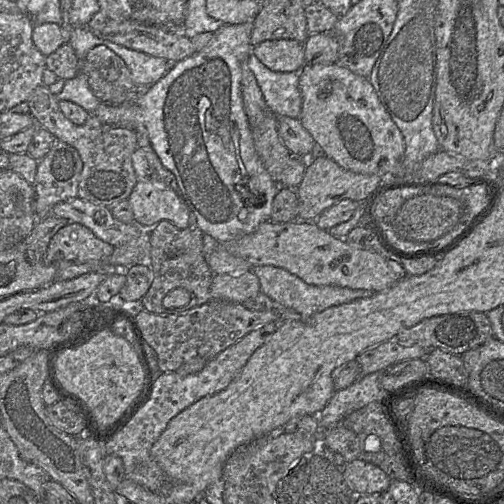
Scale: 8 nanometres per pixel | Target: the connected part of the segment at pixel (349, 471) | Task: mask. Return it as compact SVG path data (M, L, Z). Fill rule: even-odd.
M354 460L346 464L343 476L355 495L381 495L391 484L391 479L378 466Z

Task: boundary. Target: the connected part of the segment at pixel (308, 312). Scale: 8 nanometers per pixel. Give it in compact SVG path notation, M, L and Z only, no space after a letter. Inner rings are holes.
M270 265L252 266L251 271L259 279L260 292L267 295L273 301L293 309L302 317L310 318L314 314L322 312L329 307L349 303L360 298L369 298L375 295L374 291L365 289L350 289L334 285L316 286L307 284L287 270Z

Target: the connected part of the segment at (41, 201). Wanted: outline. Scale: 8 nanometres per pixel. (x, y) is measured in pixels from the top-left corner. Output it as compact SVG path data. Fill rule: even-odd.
M56 138L49 152L38 161L35 190L35 214L43 219L54 205L77 197L83 162L78 151Z

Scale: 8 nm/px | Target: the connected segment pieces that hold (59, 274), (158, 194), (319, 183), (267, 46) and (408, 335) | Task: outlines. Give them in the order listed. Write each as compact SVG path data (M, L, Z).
M68 222L50 239L44 262L55 266L54 281L70 280L89 272L114 269L107 268L107 259L114 250L115 247L97 238L89 228Z
M150 178L138 180L129 198L134 222L151 229L162 220L170 221L179 229L189 223L189 208L170 187Z
M316 154L308 158L304 177L296 192L298 196L298 219L315 222L318 216L334 204L350 199L362 203L382 187L382 177L377 174L360 174L344 169L325 154Z
M297 40L263 41L252 53L275 72L299 72L305 65L305 43Z
M461 311L424 319L410 328L401 330L395 338L403 346L419 345L429 352L434 348L440 348L454 355L462 355L492 337L492 327L486 313Z

